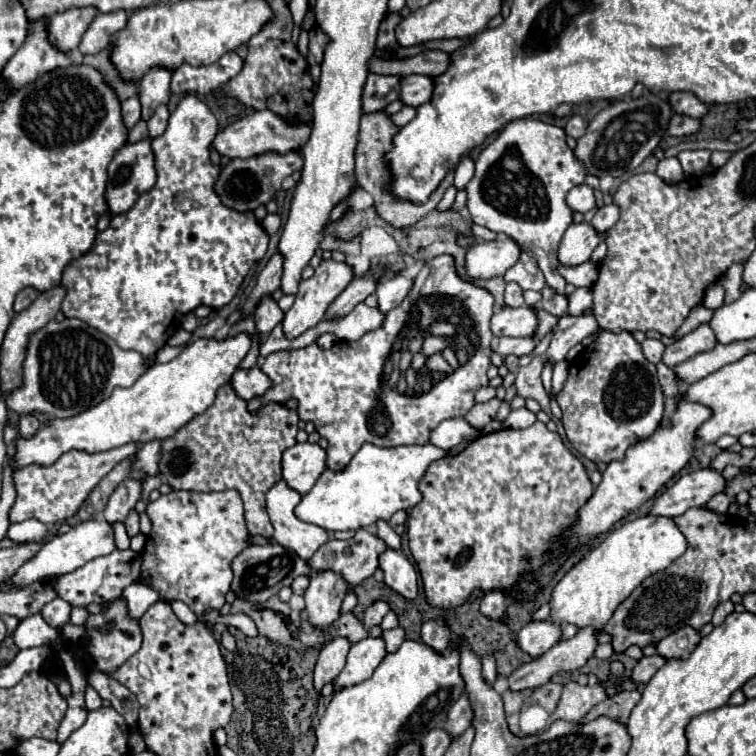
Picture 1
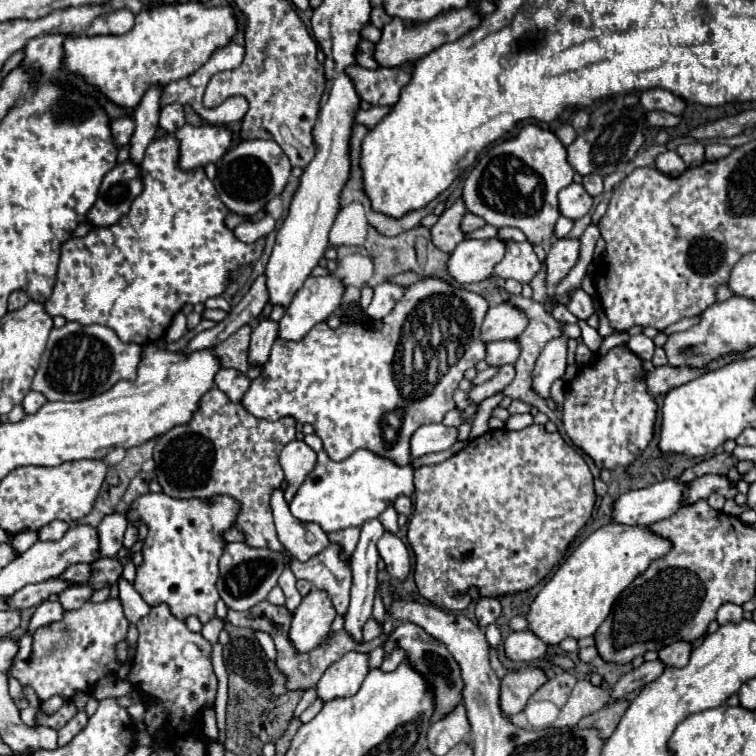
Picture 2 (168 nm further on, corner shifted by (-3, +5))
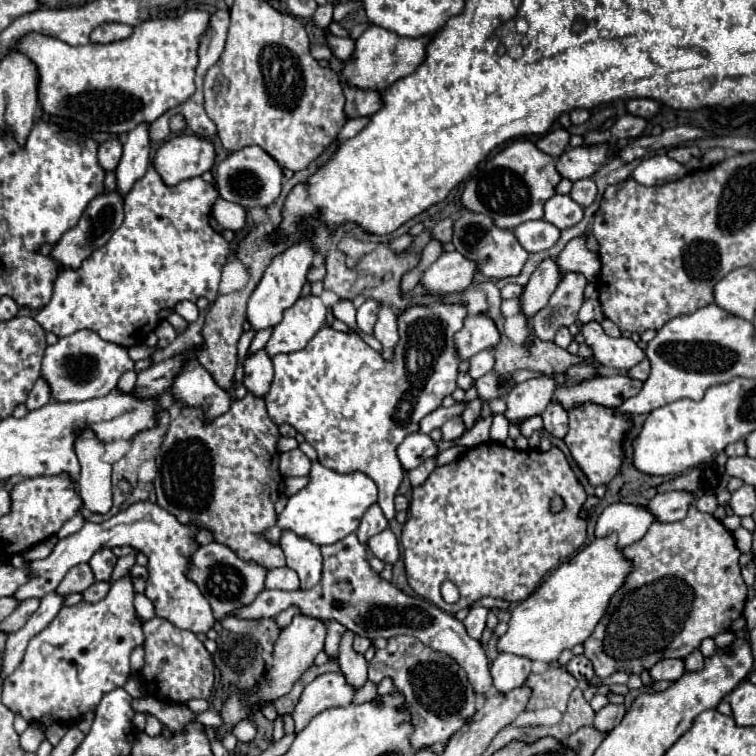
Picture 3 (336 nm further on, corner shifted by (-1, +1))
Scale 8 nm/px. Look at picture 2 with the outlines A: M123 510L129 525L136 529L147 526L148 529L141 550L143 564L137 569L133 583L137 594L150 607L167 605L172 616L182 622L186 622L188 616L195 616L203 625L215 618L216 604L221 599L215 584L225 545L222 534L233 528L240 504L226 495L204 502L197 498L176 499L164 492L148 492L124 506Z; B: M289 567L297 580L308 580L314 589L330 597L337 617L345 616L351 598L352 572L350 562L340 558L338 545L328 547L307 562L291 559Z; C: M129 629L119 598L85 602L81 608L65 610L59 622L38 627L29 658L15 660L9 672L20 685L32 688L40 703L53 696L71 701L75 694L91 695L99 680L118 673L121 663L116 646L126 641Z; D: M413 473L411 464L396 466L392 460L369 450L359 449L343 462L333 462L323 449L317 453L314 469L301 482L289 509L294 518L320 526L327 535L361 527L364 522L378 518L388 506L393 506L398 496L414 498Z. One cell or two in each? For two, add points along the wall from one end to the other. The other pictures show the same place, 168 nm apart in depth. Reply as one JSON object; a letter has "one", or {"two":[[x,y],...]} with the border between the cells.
{"A":"one","B":"one","C":"one","D":"one"}

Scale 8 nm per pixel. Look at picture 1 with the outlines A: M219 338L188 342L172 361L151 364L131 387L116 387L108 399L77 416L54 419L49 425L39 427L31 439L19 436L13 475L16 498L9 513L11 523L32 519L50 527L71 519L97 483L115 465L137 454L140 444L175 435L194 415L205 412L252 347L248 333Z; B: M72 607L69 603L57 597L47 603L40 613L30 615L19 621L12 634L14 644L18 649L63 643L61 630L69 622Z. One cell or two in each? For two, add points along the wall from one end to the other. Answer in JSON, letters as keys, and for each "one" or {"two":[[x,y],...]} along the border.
{"A":{"two":[[139,444],[133,440],[98,452],[73,448],[50,464],[32,462],[16,469]]},"B":{"two":[[40,613],[40,616],[46,622],[60,631]]}}

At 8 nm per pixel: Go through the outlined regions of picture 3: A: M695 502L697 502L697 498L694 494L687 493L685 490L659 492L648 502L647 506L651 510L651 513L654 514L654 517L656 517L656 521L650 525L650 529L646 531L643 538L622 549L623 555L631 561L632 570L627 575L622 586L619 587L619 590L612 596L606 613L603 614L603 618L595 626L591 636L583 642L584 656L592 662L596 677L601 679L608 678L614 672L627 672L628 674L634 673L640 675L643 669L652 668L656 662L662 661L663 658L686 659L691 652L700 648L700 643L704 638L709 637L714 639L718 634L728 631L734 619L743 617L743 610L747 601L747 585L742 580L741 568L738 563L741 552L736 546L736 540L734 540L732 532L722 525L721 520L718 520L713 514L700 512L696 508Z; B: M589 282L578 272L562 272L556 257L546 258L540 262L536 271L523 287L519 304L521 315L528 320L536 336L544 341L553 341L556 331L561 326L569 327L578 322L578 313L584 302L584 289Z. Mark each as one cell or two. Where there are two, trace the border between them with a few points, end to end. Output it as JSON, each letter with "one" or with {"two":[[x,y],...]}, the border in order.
{"A":{"two":[[694,505],[692,504],[689,507],[685,516],[681,519],[676,521],[656,521]]},"B":{"two":[[564,272],[547,302],[528,320]]}}

